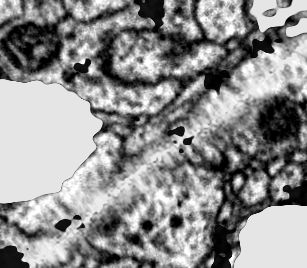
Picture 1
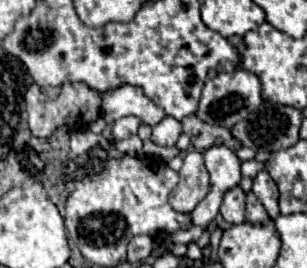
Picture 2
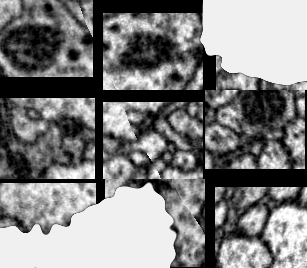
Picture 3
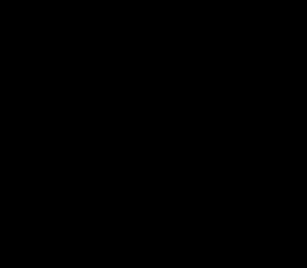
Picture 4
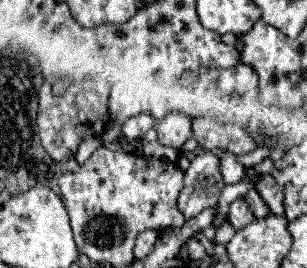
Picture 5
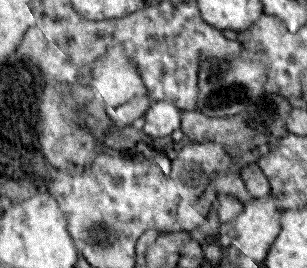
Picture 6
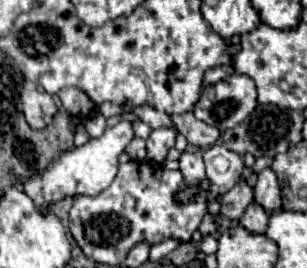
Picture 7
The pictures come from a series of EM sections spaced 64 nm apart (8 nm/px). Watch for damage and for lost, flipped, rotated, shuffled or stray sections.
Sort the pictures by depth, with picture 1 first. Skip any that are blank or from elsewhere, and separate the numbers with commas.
1, 3, 7, 2, 5, 6

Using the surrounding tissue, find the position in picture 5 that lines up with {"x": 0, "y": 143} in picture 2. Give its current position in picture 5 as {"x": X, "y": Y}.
{"x": 7, "y": 145}

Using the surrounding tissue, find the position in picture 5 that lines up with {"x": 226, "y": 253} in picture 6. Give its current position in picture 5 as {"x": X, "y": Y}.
{"x": 226, "y": 247}

